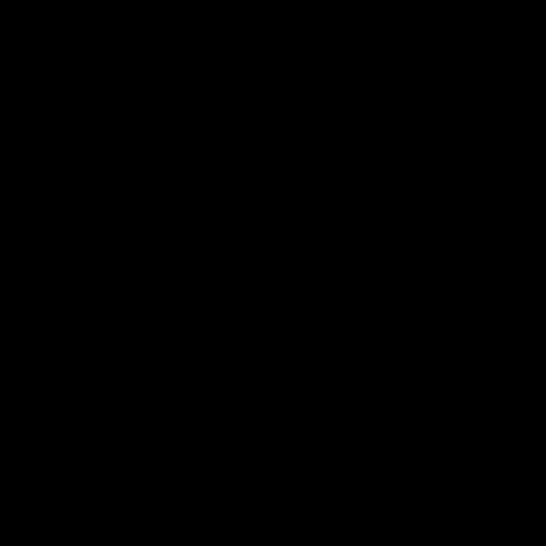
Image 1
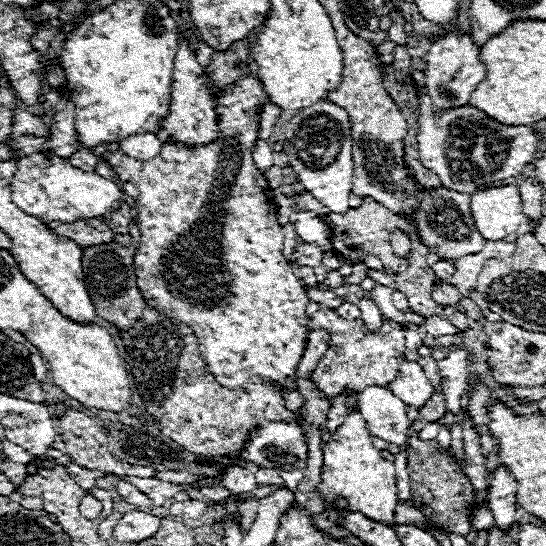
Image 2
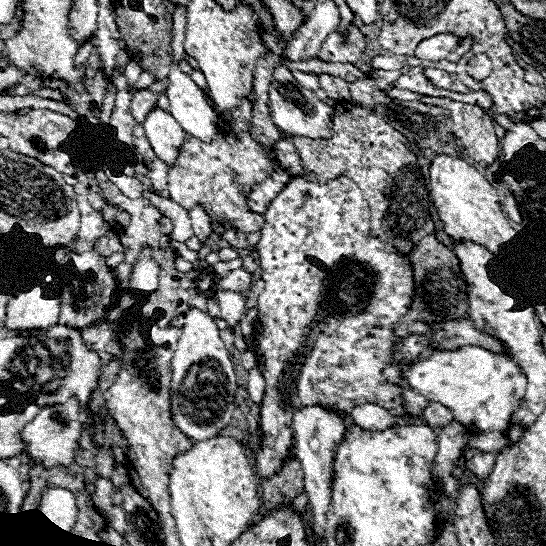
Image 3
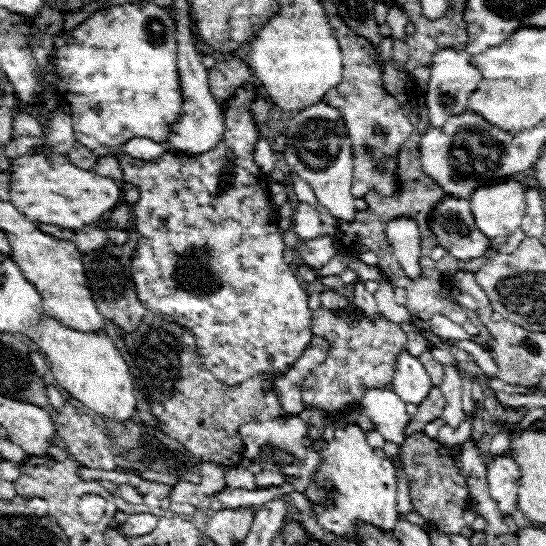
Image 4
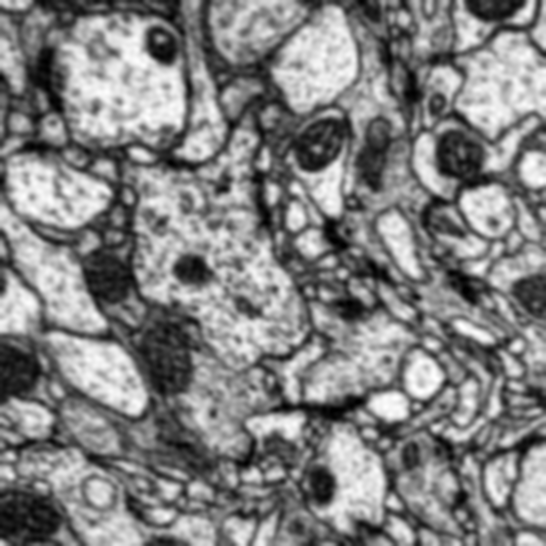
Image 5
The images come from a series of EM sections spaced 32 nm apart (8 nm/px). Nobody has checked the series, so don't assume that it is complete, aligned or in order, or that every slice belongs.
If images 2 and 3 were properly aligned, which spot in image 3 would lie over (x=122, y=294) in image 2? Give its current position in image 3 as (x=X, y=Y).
(x=429, y=271)

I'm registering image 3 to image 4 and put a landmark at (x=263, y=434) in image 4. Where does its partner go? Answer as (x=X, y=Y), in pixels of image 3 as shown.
(x=313, y=125)

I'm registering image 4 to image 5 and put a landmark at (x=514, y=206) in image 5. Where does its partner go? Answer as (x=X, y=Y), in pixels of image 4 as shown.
(x=527, y=203)

